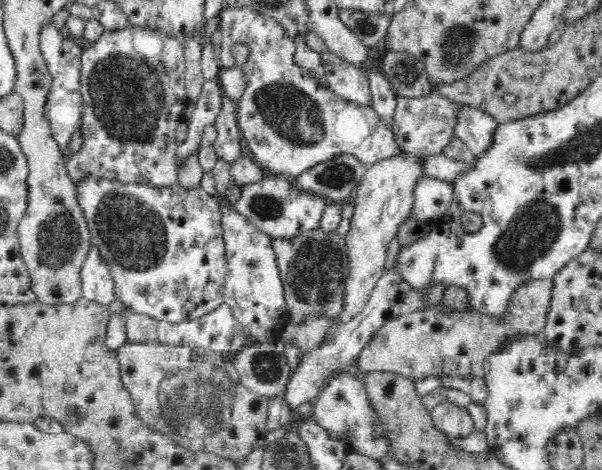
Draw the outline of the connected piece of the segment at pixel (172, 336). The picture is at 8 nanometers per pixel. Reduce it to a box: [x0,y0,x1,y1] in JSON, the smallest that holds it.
[155,302,244,352]

